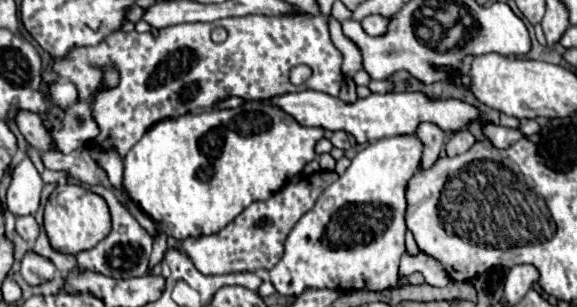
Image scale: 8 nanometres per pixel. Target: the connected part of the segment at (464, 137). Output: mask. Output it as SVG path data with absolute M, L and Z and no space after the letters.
M464 128L464 130L458 130L458 132L454 132L452 138L448 140L448 144L446 144L446 154L448 154L448 156L458 156L458 154L466 152L474 142L476 142L476 138L474 138L466 128Z

